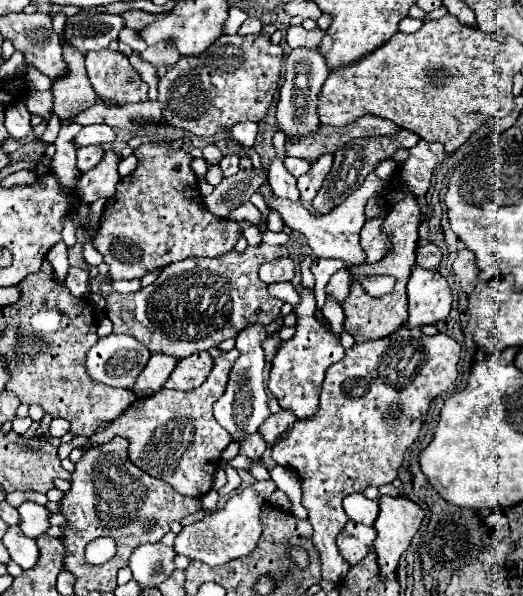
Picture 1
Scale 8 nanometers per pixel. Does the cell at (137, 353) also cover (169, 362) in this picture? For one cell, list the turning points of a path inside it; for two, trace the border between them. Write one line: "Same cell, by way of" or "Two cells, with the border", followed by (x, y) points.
Two cells, with the border (130, 389), (136, 383), (137, 376), (140, 376), (152, 355)

